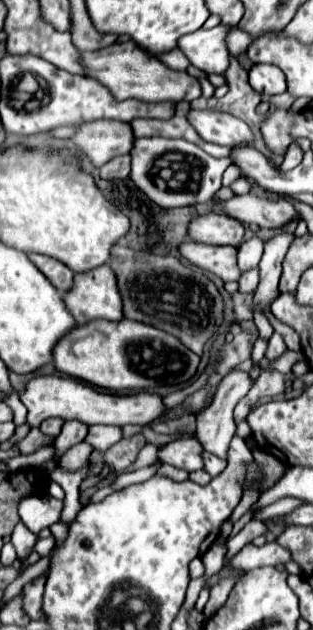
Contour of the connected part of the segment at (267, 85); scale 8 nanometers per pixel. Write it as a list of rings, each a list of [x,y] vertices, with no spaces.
[[[253,65],[249,71],[249,83],[257,93],[279,95],[285,91],[285,77],[275,65]]]

